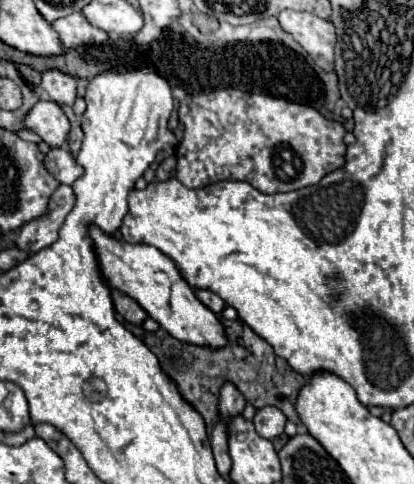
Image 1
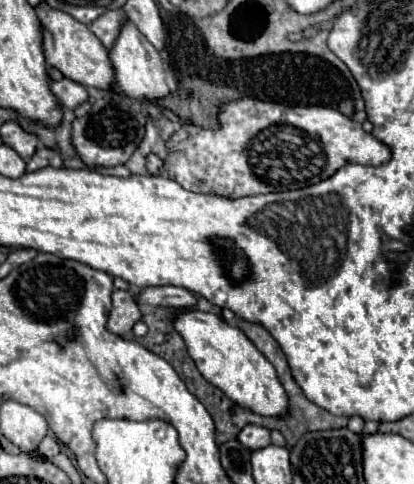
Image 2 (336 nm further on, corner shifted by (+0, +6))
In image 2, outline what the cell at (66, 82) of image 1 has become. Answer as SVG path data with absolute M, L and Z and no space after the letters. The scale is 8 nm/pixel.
M68 78L52 82L50 90L60 100L60 104L66 106L66 108L70 108L70 110L74 110L78 104L82 104L82 102L88 100L86 88L82 84L78 84L78 82L74 82L74 80L68 80Z

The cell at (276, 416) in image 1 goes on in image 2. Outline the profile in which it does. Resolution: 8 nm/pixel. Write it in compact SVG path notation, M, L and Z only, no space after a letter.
M250 424L250 426L242 428L242 432L238 434L238 440L240 440L240 444L244 444L250 450L264 448L264 446L270 444L270 430L264 428L264 426Z

